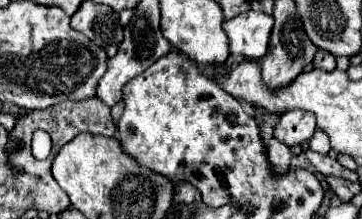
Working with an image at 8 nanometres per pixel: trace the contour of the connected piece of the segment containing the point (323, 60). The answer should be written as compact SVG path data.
M317 51L315 59L313 59L313 67L315 69L323 69L323 71L333 71L335 69L335 57L331 53Z

